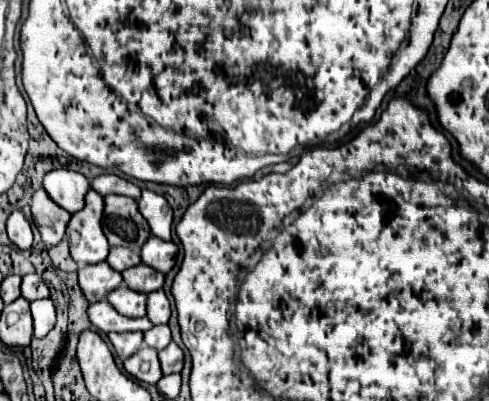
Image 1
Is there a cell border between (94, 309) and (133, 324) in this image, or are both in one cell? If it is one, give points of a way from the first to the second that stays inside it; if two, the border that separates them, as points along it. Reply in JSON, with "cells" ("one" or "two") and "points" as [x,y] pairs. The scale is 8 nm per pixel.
{"cells":"one","points":[[114,316]]}

